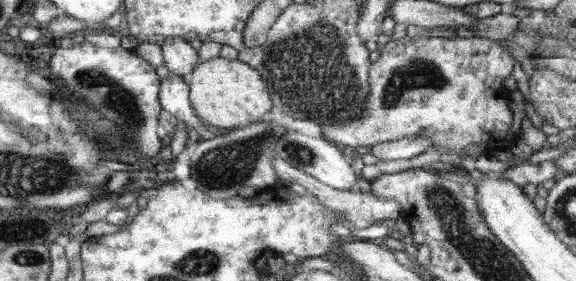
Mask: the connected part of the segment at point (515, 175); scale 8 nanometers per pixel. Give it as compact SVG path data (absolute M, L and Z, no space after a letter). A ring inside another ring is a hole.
M553 160L542 161L537 165L524 161L506 169L502 175L508 180L512 180L514 184L524 187L527 184L542 184L546 180L559 176L559 172L560 170Z

